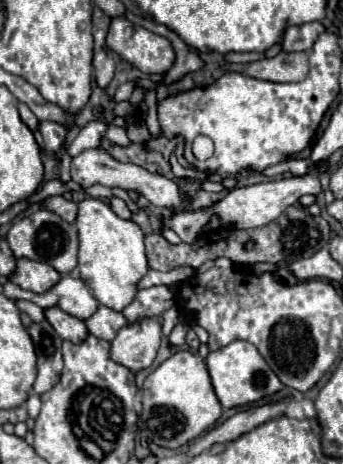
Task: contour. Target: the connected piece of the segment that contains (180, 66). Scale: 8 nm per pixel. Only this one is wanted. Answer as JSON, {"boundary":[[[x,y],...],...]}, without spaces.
{"boundary":[[[143,19],[141,25],[147,27],[149,31],[159,31],[159,33],[161,33],[163,37],[167,37],[167,39],[171,41],[171,45],[175,47],[175,55],[177,55],[177,59],[175,59],[173,67],[165,73],[165,83],[181,79],[185,73],[193,73],[193,71],[199,71],[199,69],[203,67],[201,57],[199,57],[195,51],[191,51],[191,49],[183,43],[183,39],[181,39],[177,33],[169,31],[169,29],[163,27],[163,25],[157,25],[157,23],[153,23],[153,21],[147,21],[147,19]]]}

